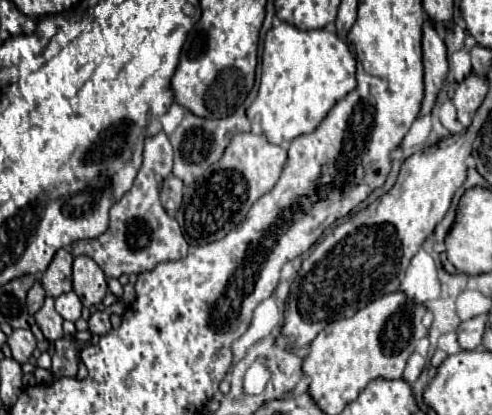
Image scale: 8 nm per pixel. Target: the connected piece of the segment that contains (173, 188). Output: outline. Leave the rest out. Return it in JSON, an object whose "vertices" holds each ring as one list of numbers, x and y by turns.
{"vertices":[[170,176,164,180,160,198,162,198,162,204,170,216,176,216,176,210,182,204,182,188,184,188,184,184,176,176]]}

